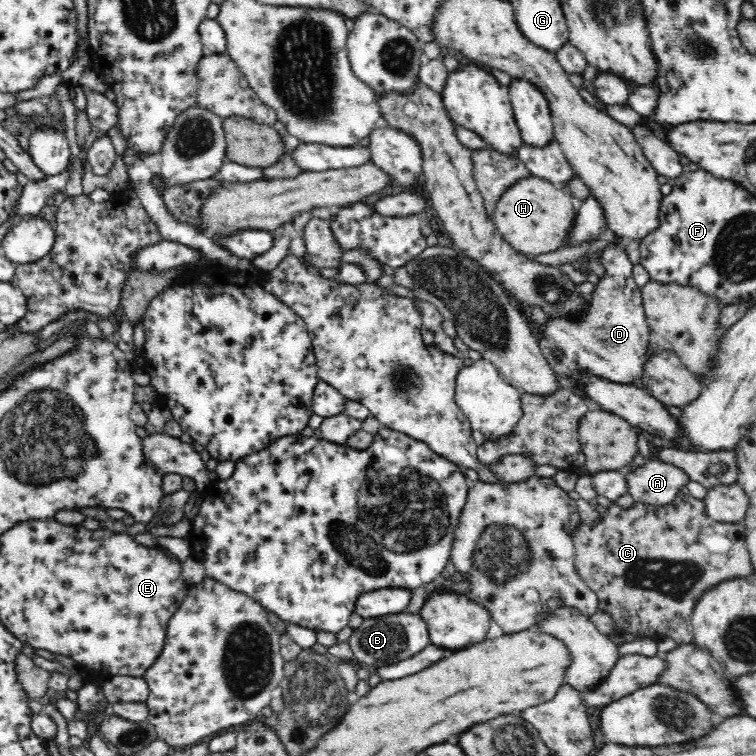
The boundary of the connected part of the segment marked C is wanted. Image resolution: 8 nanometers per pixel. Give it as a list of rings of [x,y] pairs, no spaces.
[[[680,492],[678,496],[670,503],[664,506],[654,506],[646,503],[634,503],[629,508],[622,508],[616,503],[607,506],[606,512],[600,517],[598,523],[589,526],[588,524],[580,523],[577,529],[571,532],[573,545],[575,546],[575,567],[577,573],[582,577],[582,580],[590,587],[598,599],[598,608],[600,611],[607,612],[613,617],[615,626],[619,629],[619,634],[623,632],[630,632],[636,637],[651,637],[663,638],[668,636],[675,640],[678,645],[688,644],[693,642],[693,626],[691,623],[691,616],[693,613],[694,605],[698,599],[711,589],[714,585],[722,581],[743,578],[752,579],[753,566],[751,558],[745,545],[745,526],[741,521],[740,523],[721,523],[712,520],[708,517],[705,507],[705,502],[702,499],[696,499],[692,495],[686,495]]]

